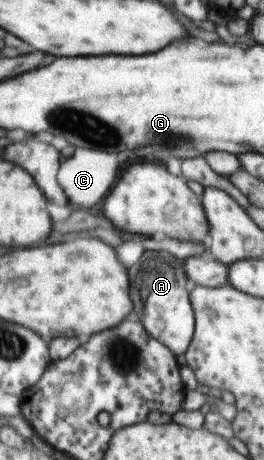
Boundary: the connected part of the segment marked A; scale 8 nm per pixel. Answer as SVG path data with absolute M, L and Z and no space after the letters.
M149 252L143 256L141 264L131 268L131 294L129 296L133 302L134 312L146 332L166 345L171 352L175 353L175 356L184 354L194 329L194 316L189 302L189 292L185 288L186 282L182 260L163 252Z

